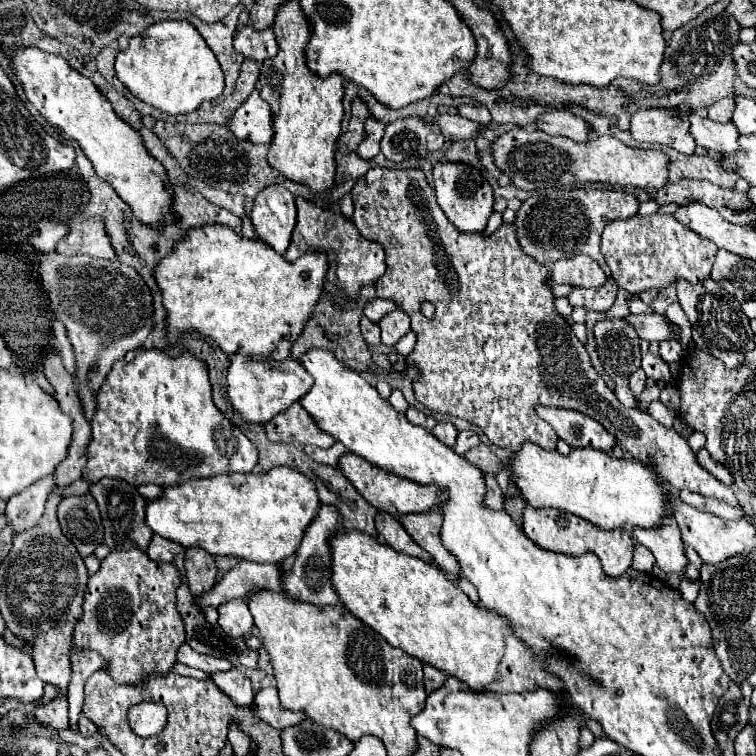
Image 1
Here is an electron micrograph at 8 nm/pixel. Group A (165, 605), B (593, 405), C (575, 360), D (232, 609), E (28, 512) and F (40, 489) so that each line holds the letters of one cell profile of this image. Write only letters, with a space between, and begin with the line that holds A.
A
B C
D
E F

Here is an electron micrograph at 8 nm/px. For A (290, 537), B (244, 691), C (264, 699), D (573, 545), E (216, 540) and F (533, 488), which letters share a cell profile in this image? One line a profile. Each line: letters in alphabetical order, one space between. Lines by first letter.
A E
B
C
D
F

